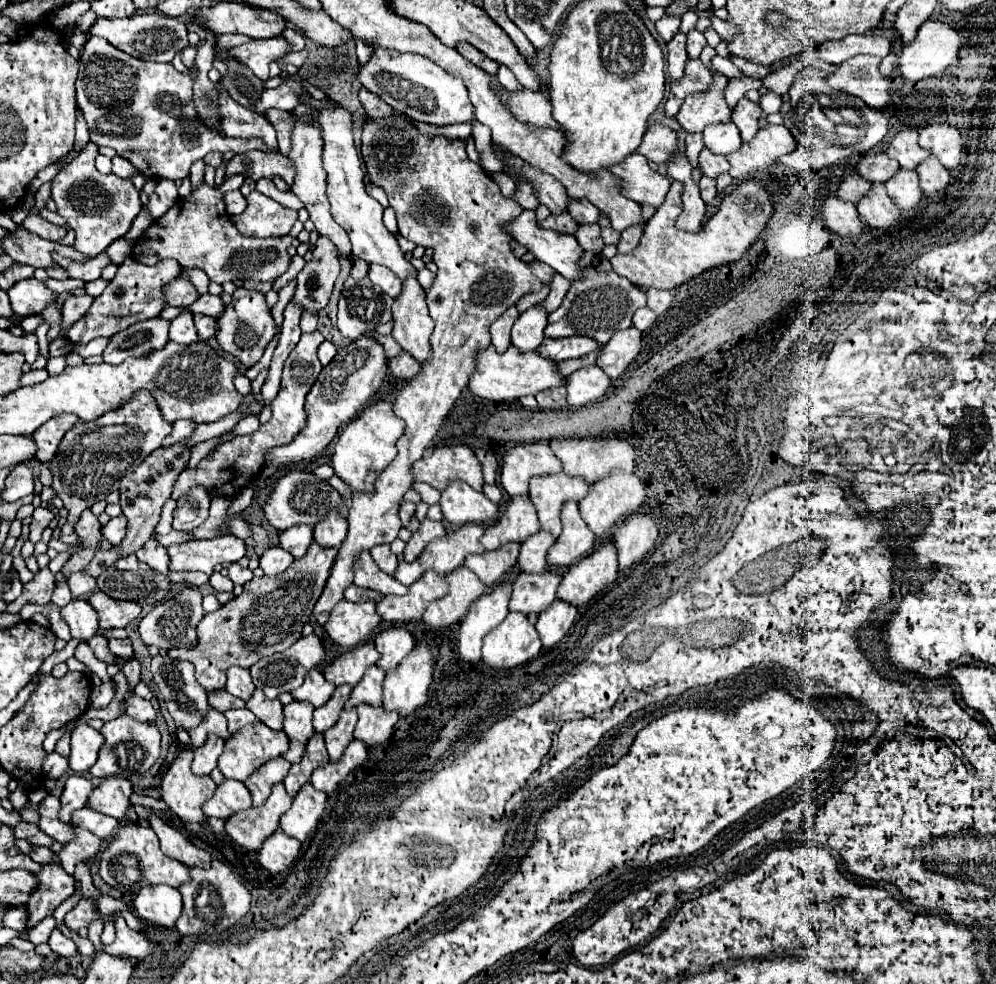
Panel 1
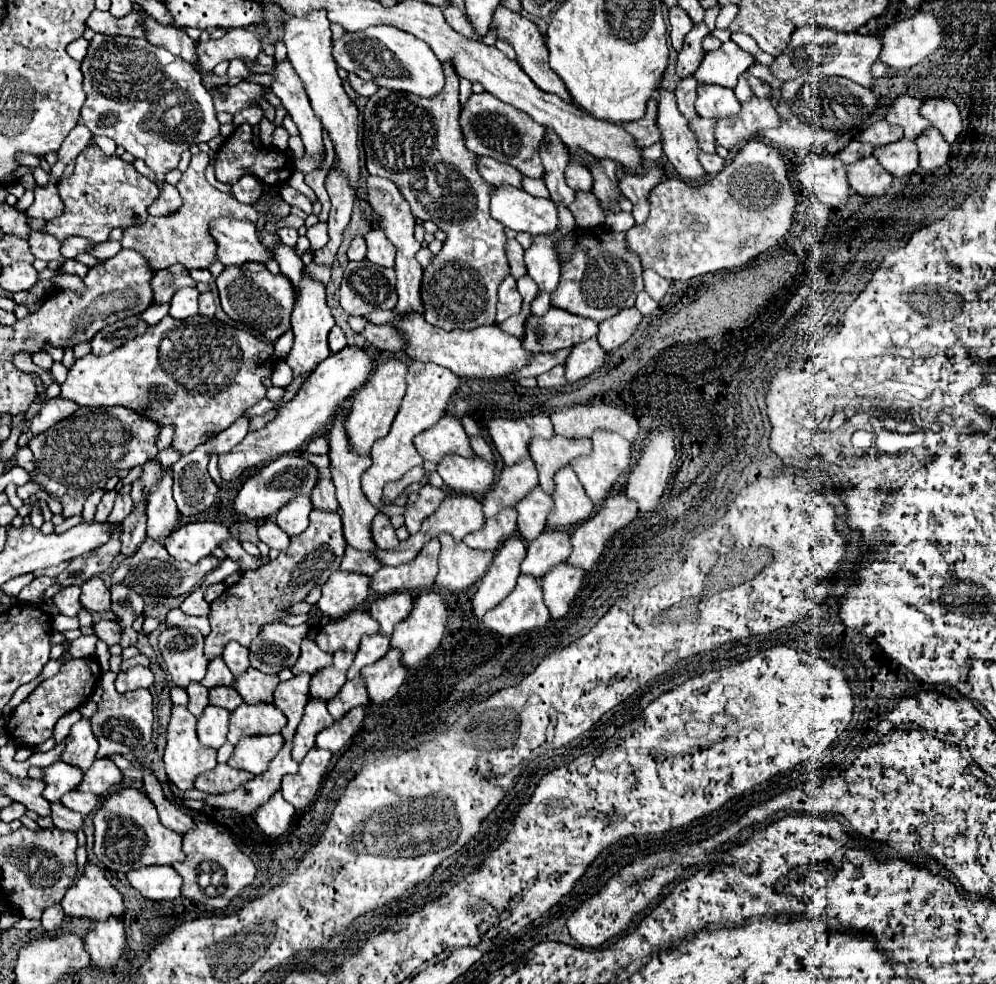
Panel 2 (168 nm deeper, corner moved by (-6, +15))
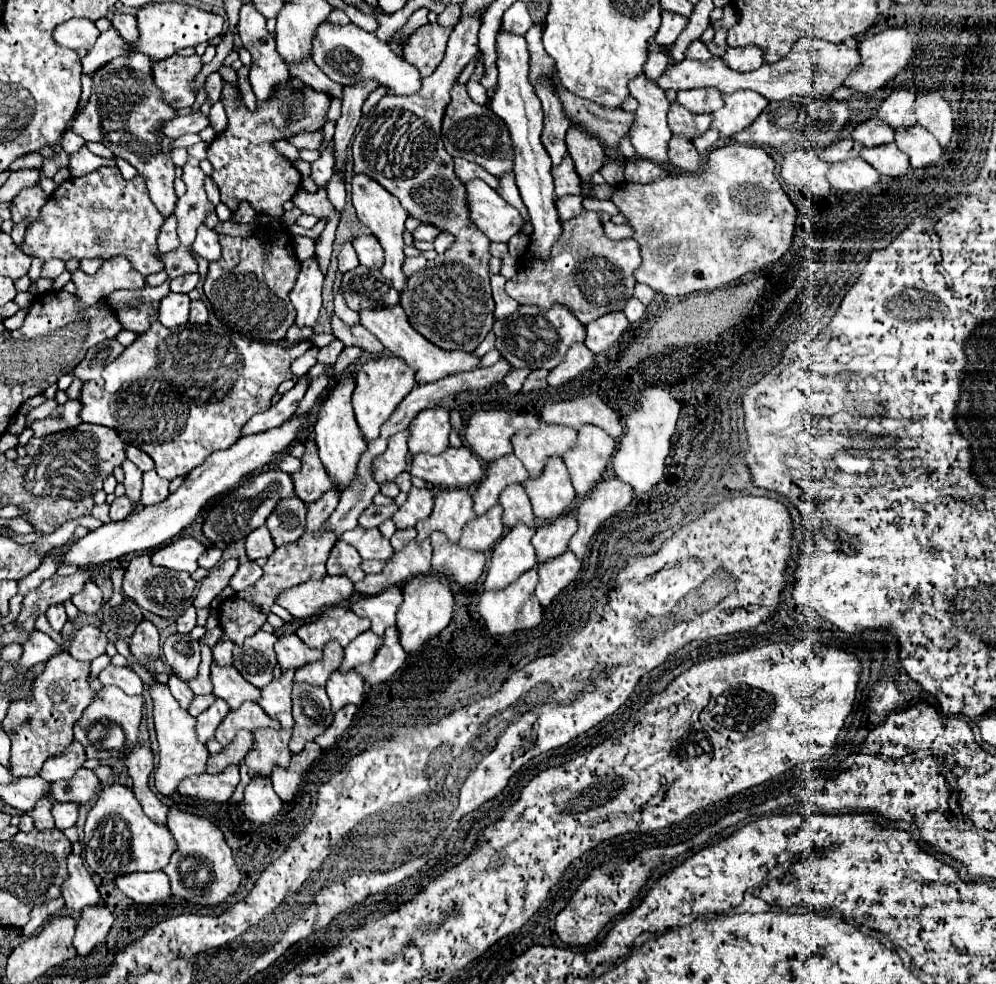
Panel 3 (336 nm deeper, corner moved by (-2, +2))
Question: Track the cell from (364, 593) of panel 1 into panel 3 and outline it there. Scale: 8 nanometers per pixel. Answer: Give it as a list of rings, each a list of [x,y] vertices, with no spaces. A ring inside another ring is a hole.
[[[336,540],[334,548],[330,550],[326,568],[328,568],[328,574],[342,574],[356,584],[356,582],[360,582],[360,578],[366,576],[360,570],[360,562],[362,562],[360,554],[356,554],[356,550],[350,544]]]

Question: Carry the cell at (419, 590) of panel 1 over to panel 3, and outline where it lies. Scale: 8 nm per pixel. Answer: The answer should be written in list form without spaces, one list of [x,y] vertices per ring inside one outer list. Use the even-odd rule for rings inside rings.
[[[426,538],[424,542],[412,540],[402,550],[394,552],[392,558],[388,558],[386,566],[378,574],[366,574],[364,580],[356,584],[356,590],[366,596],[380,594],[388,586],[396,586],[406,582],[412,576],[428,574],[430,572],[430,558],[432,558],[432,546]]]

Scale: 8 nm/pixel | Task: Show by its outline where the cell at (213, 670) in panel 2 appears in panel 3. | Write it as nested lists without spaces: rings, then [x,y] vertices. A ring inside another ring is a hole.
[[[200,640],[200,648],[202,648],[202,662],[200,662],[200,668],[198,668],[198,676],[188,680],[188,686],[194,694],[212,694],[212,682],[210,682],[212,650],[204,640]]]

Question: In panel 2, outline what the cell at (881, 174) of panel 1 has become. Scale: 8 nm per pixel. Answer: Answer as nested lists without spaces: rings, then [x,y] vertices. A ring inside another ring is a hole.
[[[878,121],[870,125],[866,131],[862,131],[860,141],[868,143],[872,147],[886,147],[890,143],[896,143],[904,137],[902,129],[898,125],[890,125],[888,121]]]

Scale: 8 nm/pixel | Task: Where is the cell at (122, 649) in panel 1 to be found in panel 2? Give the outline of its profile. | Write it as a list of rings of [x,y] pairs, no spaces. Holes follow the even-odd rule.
[[[100,621],[94,625],[96,637],[106,641],[108,645],[118,645],[122,641],[122,627],[116,621]]]

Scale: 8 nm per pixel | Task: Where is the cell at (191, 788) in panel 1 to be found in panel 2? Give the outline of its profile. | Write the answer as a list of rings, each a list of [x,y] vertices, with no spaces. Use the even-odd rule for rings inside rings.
[[[172,707],[172,719],[168,725],[168,745],[164,751],[164,765],[168,779],[178,787],[178,789],[194,789],[194,779],[200,773],[212,771],[218,761],[216,761],[216,751],[214,749],[204,749],[196,737],[196,717],[186,707]]]

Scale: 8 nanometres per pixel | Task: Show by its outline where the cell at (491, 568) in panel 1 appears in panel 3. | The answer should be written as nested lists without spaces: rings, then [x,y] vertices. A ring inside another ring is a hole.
[[[492,506],[486,514],[476,516],[472,522],[464,526],[464,534],[460,536],[460,546],[468,550],[480,550],[488,552],[496,540],[502,538],[502,506]]]

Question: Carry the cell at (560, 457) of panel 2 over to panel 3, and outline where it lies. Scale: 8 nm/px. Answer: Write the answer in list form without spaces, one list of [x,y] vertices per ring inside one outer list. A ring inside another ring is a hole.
[[[540,418],[538,430],[518,430],[512,436],[512,446],[516,458],[526,466],[526,470],[536,478],[544,468],[544,462],[556,454],[562,456],[564,450],[570,450],[576,442],[576,430],[568,426],[548,424]]]

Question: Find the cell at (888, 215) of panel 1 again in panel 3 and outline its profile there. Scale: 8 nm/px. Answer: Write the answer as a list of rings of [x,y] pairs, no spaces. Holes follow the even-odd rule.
[[[848,158],[842,162],[830,164],[826,178],[832,188],[860,192],[860,190],[872,188],[878,182],[880,174],[862,158]]]

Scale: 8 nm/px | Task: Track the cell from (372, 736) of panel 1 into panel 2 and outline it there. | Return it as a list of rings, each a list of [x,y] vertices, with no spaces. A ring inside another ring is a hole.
[[[390,649],[376,665],[362,669],[362,679],[366,683],[368,697],[374,705],[384,705],[392,701],[400,691],[400,653]]]

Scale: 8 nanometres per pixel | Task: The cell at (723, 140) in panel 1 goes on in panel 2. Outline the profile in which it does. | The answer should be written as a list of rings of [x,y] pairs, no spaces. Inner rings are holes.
[[[698,85],[698,99],[696,99],[696,111],[700,117],[708,119],[730,119],[734,125],[740,115],[740,101],[736,99],[734,91],[720,89],[718,85]]]

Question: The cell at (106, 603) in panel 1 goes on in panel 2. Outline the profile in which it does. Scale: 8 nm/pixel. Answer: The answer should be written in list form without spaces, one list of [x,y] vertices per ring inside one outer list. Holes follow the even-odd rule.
[[[92,577],[82,585],[82,605],[88,611],[110,611],[110,589],[104,585],[100,577]]]

